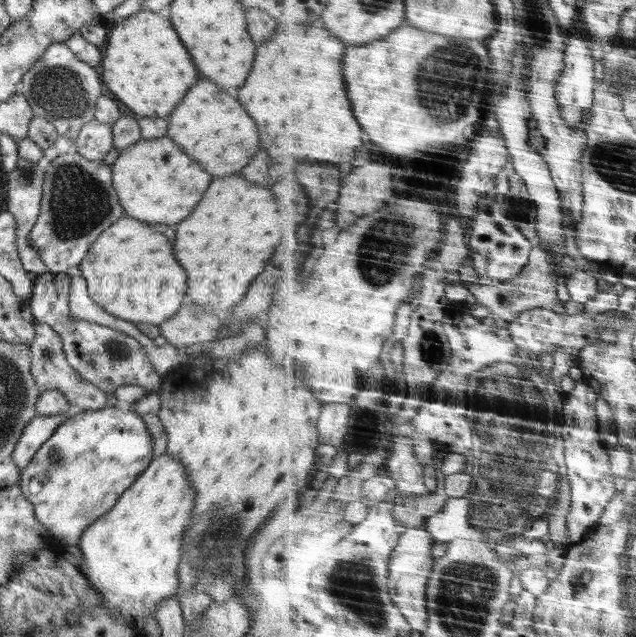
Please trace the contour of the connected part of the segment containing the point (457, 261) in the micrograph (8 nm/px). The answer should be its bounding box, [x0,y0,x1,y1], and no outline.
[442,220,470,274]

